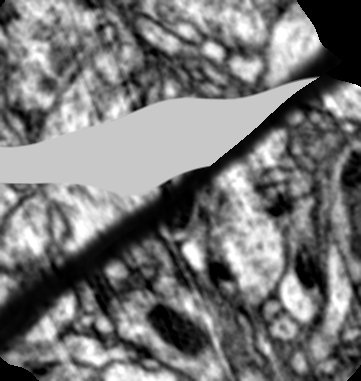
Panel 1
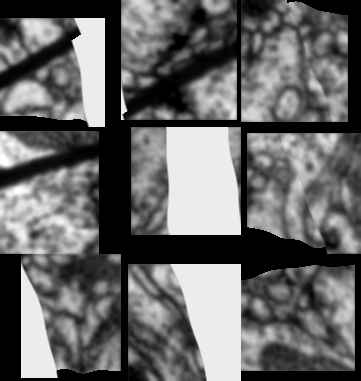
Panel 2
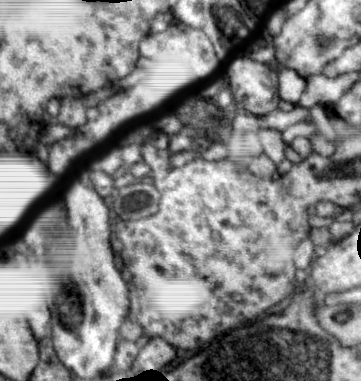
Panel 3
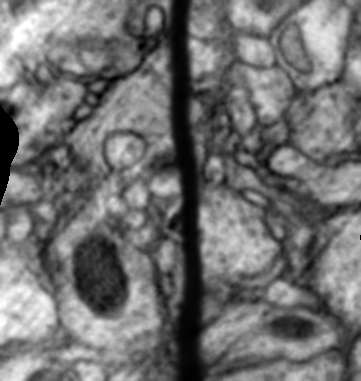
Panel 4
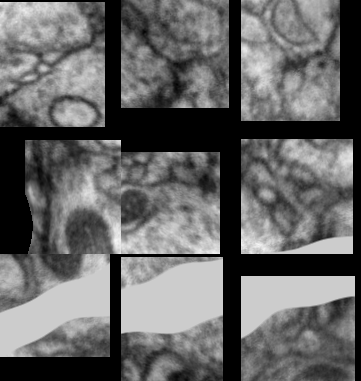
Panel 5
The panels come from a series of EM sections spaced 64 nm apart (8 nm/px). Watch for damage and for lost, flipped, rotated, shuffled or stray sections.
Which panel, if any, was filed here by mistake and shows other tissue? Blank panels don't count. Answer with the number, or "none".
none

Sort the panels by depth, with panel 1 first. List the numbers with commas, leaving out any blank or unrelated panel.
1, 4, 5, 2, 3

